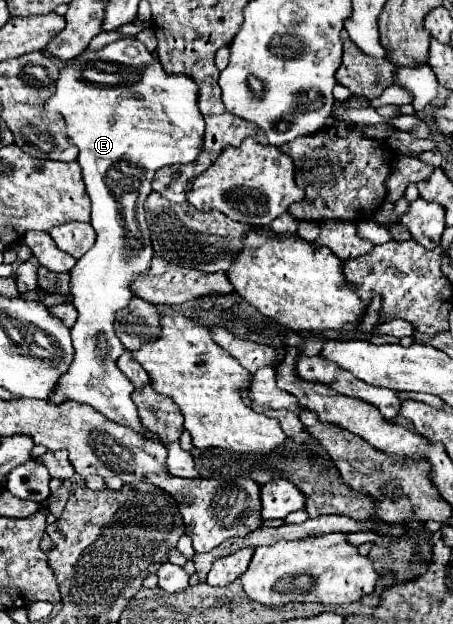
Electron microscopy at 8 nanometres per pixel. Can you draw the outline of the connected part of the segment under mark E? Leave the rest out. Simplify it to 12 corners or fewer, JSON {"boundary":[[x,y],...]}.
{"boundary":[[138,39],[84,51],[64,117],[94,247],[48,401],[144,435],[112,321],[154,257],[156,169],[202,149],[198,87]]}

